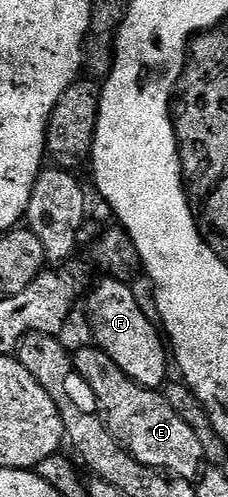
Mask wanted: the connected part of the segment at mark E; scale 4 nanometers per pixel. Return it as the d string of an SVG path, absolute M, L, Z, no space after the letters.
M98 346L74 353L75 375L89 386L103 422L121 447L137 462L170 475L194 481L204 471L205 457L193 426L169 406L162 391L146 388L125 374L109 354Z

